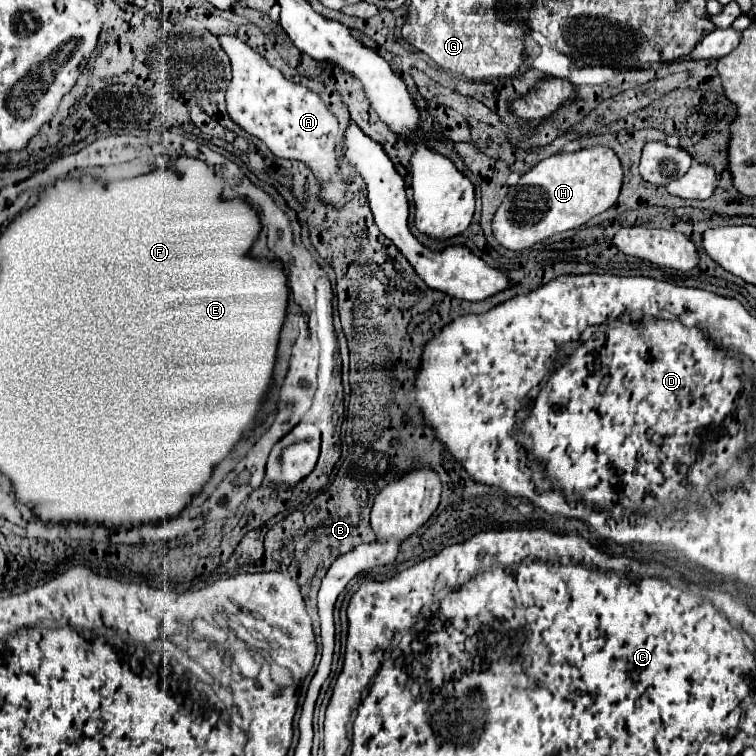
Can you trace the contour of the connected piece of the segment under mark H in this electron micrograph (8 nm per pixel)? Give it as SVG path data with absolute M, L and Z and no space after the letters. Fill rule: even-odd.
M586 147L574 153L556 153L542 159L536 167L510 187L494 215L494 235L500 245L512 251L532 247L556 233L582 227L594 215L614 207L622 187L622 163L608 147Z

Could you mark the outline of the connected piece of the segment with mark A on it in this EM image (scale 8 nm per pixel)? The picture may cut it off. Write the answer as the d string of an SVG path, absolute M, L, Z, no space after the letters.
M220 35L218 39L220 39L220 45L228 53L230 63L232 63L232 81L228 85L228 91L226 91L228 115L244 131L248 131L250 135L262 139L276 157L304 161L316 173L316 177L322 181L320 197L324 201L328 201L328 203L342 205L344 203L344 181L342 181L342 177L338 173L338 163L336 163L336 153L334 153L336 135L338 135L338 121L336 121L336 117L328 111L328 107L322 103L322 99L316 93L312 93L312 91L304 89L302 85L296 85L294 81L286 79L278 69L270 67L258 53L254 53L240 39L236 39L232 35Z

